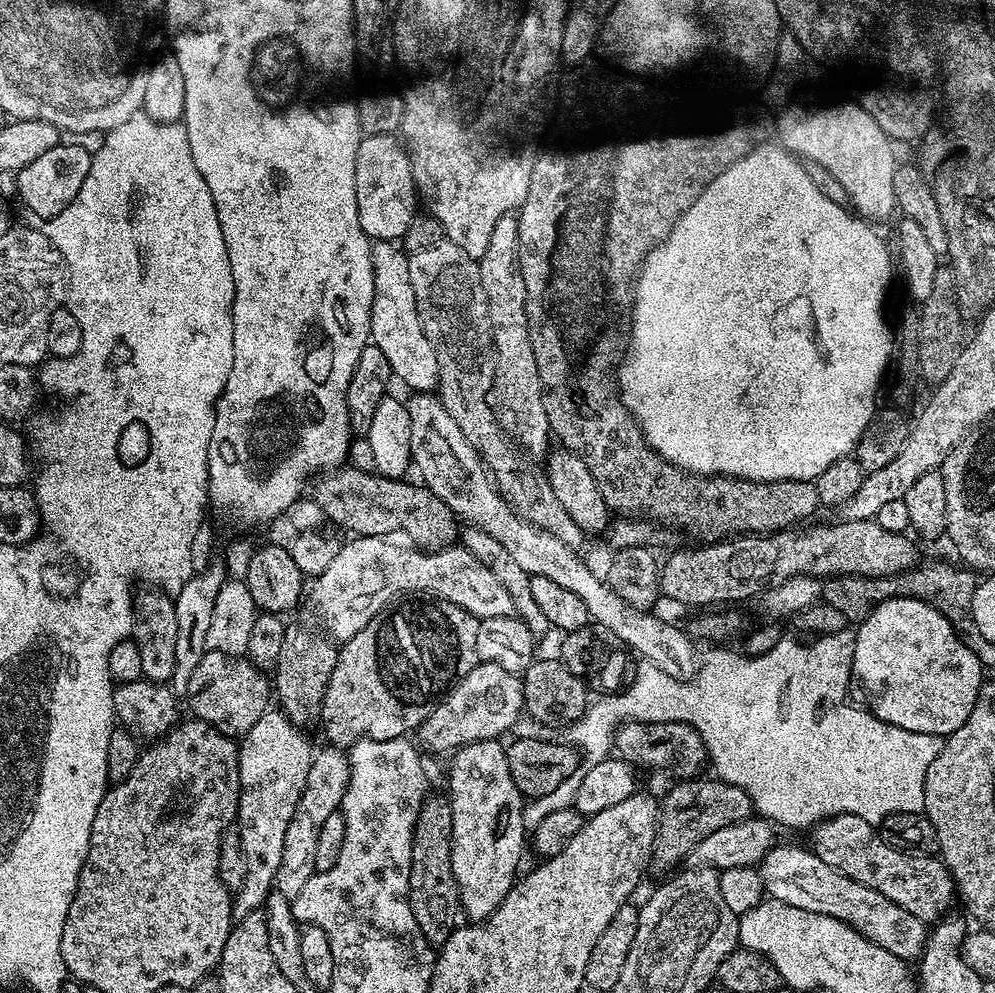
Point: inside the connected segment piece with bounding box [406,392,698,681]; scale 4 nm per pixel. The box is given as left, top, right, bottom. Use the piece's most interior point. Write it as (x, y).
(451, 468)

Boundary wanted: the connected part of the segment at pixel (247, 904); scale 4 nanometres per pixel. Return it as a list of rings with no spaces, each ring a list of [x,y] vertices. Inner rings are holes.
[[[269,710],[250,726],[250,730],[239,741],[238,747],[238,782],[240,797],[236,820],[240,829],[240,848],[244,852],[246,878],[242,886],[235,889],[232,902],[232,915],[236,920],[246,918],[246,914],[259,912],[273,892],[278,874],[278,866],[282,866],[282,845],[286,842],[286,826],[290,826],[290,818],[294,818],[294,810],[298,810],[298,802],[302,798],[302,790],[306,790],[306,774],[310,774],[310,762],[314,755],[314,747],[307,740],[305,733],[291,724],[279,710]]]

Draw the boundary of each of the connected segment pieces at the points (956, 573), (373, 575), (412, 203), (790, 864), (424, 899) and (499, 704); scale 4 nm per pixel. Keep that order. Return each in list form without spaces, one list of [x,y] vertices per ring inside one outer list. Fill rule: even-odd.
[[[932,560],[929,564],[923,564],[893,576],[842,575],[831,577],[823,583],[823,601],[836,610],[840,610],[850,624],[859,624],[882,601],[894,598],[914,598],[934,606],[934,610],[942,613],[953,624],[957,632],[966,630],[968,626],[964,622],[966,622],[966,606],[970,591],[969,569],[964,566],[955,568],[954,565],[943,564],[940,560]]]
[[[391,532],[390,534],[374,534],[373,536],[353,535],[345,539],[340,545],[338,554],[334,554],[334,562],[326,566],[326,570],[320,576],[315,577],[310,584],[310,596],[312,592],[312,608],[316,616],[324,620],[323,631],[333,641],[343,642],[354,638],[362,626],[369,624],[374,617],[381,615],[393,603],[395,596],[407,597],[409,594],[423,594],[428,598],[445,600],[469,614],[477,620],[486,618],[502,618],[511,616],[516,611],[514,598],[506,591],[506,586],[498,582],[498,578],[474,554],[463,546],[450,548],[438,548],[425,550],[420,548],[405,532]]]
[[[374,134],[361,139],[354,166],[354,186],[358,194],[358,222],[362,222],[369,240],[396,242],[403,238],[418,215],[418,193],[410,158],[395,135]]]
[[[773,845],[761,860],[758,869],[765,893],[771,899],[786,902],[787,905],[810,913],[838,918],[900,960],[912,962],[923,953],[930,935],[925,921],[914,918],[910,910],[902,910],[884,894],[846,878],[840,871],[822,862],[822,858],[818,858],[811,849]]]
[[[431,795],[424,802],[415,824],[411,846],[410,882],[408,897],[410,910],[414,910],[414,922],[428,943],[439,946],[447,942],[458,927],[462,909],[457,882],[454,880],[452,860],[453,814],[451,803],[443,796]]]
[[[477,662],[474,670],[459,680],[436,709],[420,723],[418,744],[424,750],[429,748],[432,752],[451,753],[461,744],[494,740],[503,737],[507,728],[514,727],[523,712],[524,686],[521,677],[493,664]]]

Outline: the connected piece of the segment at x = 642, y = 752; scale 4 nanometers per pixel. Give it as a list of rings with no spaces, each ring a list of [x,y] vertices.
[[[626,720],[616,730],[614,752],[619,759],[640,768],[673,768],[680,778],[696,778],[710,757],[698,730],[682,722],[642,722]]]

